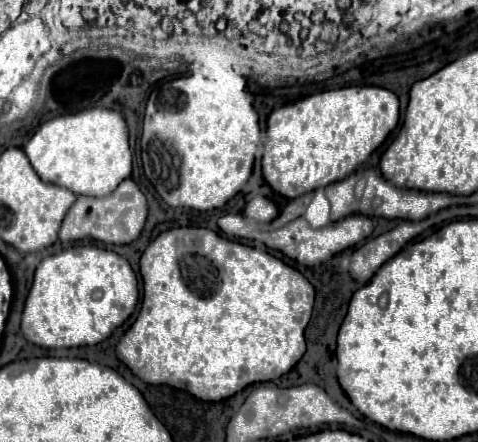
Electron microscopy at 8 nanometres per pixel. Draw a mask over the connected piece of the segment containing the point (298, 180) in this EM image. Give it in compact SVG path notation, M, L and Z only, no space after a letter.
M379 86L327 90L275 108L267 120L269 144L263 154L263 176L285 198L297 198L315 188L325 188L355 172L385 142L397 122L399 98Z

